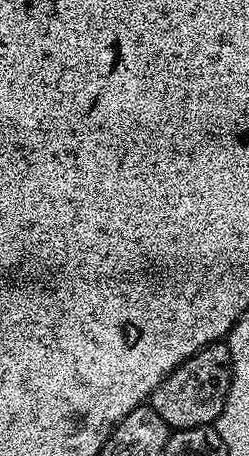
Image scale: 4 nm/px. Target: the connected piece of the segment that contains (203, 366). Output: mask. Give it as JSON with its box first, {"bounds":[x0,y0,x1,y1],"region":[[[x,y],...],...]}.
{"bounds":[150,342,232,431],"region":[[[227,342],[211,343],[208,347],[202,348],[198,353],[194,353],[182,365],[174,368],[153,389],[150,396],[150,405],[154,409],[154,413],[158,413],[158,417],[162,417],[162,421],[166,421],[166,425],[170,429],[181,431],[182,429],[190,429],[191,427],[207,427],[215,424],[216,419],[222,413],[222,405],[226,405],[226,393],[230,389],[231,380],[232,362],[230,361],[230,349]]]}

